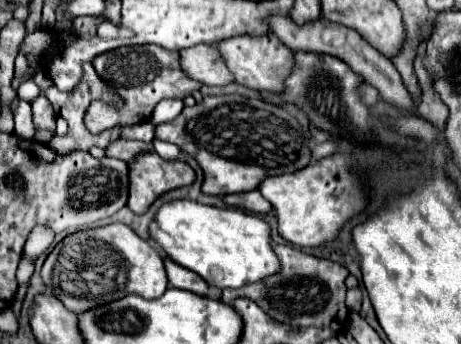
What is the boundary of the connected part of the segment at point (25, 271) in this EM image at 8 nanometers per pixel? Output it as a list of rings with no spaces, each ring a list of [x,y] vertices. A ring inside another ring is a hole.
[[[23,257],[19,262],[18,269],[16,272],[18,284],[21,285],[27,283],[31,278],[33,272],[34,272],[34,262]]]

